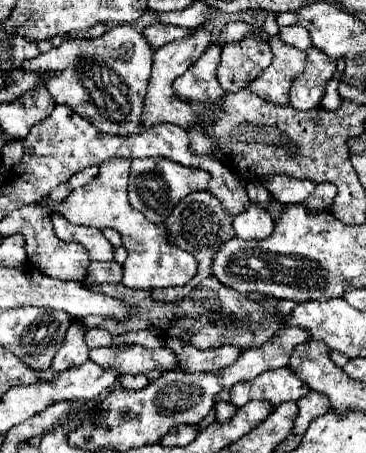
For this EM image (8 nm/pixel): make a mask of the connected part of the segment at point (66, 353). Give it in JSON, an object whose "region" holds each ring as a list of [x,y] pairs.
{"region":[[[72,322],[70,330],[66,334],[66,340],[52,362],[52,370],[64,372],[68,368],[82,366],[88,360],[88,352],[90,352],[90,348],[84,342],[84,328],[78,322]]]}

